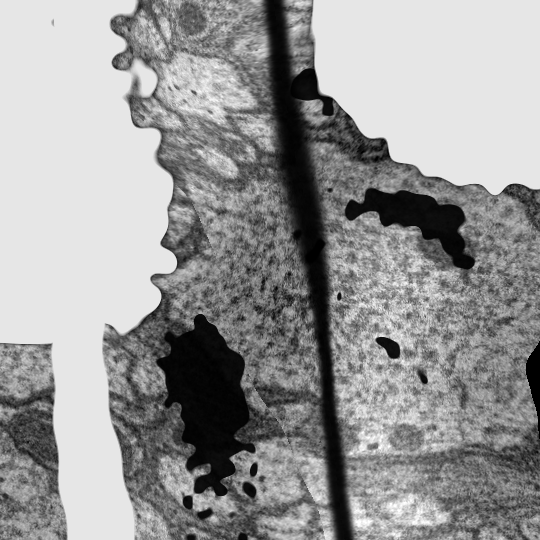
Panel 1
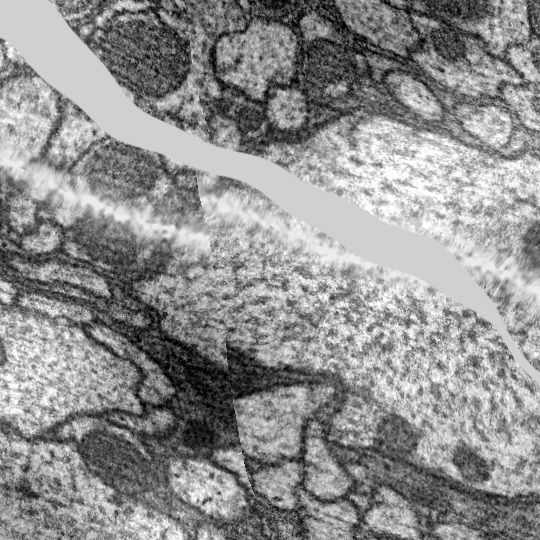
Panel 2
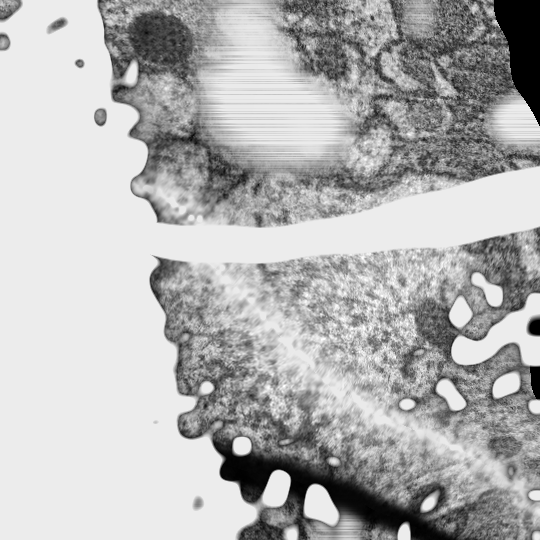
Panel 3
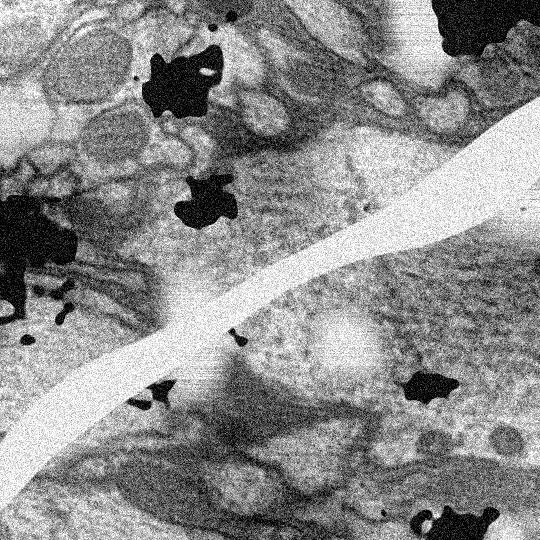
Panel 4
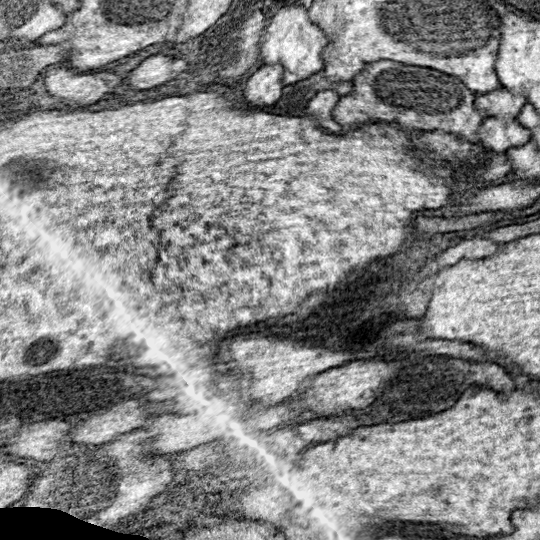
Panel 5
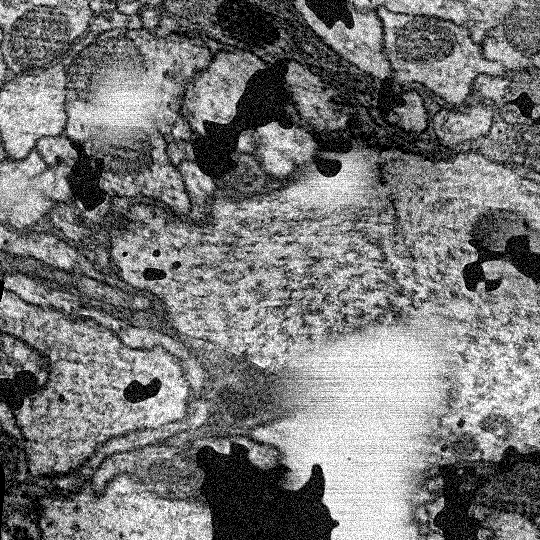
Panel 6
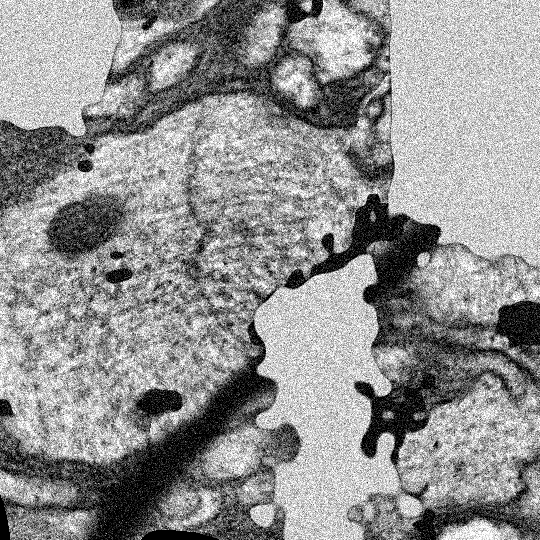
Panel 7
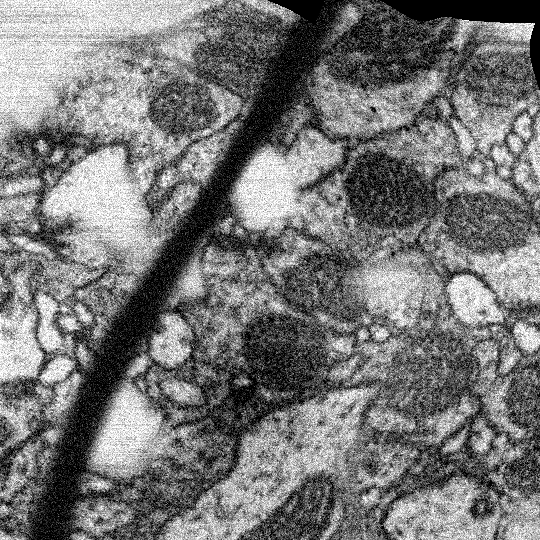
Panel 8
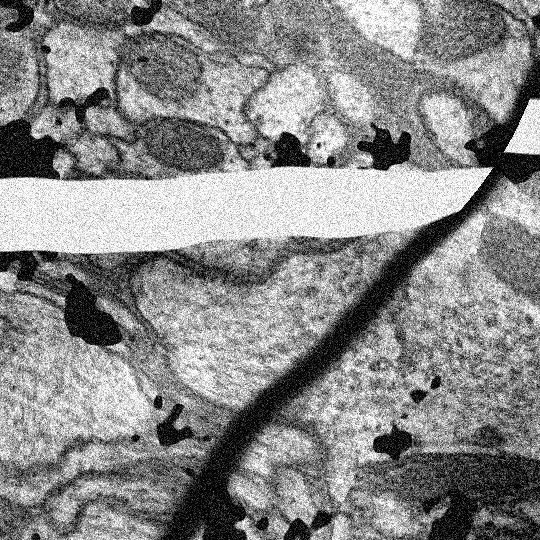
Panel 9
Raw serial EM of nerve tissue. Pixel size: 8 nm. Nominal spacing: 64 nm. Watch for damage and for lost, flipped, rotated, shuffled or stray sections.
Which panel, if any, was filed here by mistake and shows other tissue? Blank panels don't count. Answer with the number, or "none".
8

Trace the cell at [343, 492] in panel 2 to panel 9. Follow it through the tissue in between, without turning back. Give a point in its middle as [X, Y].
[296, 506]

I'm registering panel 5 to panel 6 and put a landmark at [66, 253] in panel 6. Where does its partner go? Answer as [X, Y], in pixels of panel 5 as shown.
[502, 194]

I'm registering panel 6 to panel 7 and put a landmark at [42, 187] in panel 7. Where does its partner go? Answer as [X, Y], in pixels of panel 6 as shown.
[528, 188]

